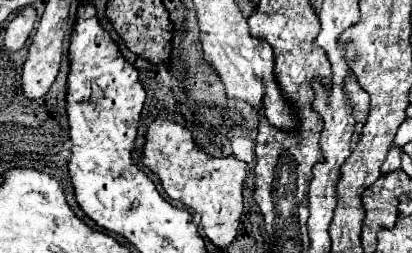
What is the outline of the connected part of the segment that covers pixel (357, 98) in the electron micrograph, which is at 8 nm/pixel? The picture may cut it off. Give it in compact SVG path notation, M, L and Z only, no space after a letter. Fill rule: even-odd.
M354 74L348 76L348 80L346 80L344 86L348 88L348 96L350 96L352 106L354 106L356 132L354 132L354 136L352 136L352 142L356 144L356 142L360 140L360 132L362 132L362 128L364 128L364 124L366 124L366 116L368 116L368 108L370 108L370 96L368 96L366 90L360 88L360 84L358 84L358 80L356 80Z

